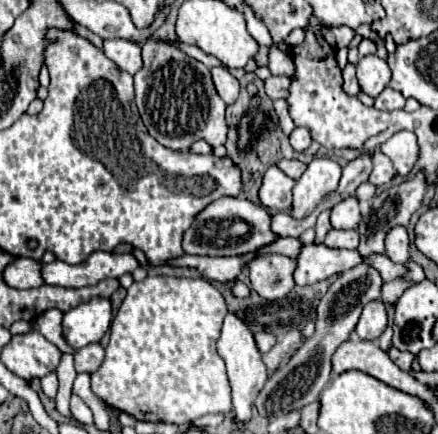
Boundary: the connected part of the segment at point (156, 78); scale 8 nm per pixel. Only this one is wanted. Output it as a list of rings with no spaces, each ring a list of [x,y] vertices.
[[[148,38],[142,44],[142,58],[144,66],[134,74],[134,88],[136,106],[150,136],[172,150],[188,150],[196,140],[206,140],[210,146],[224,144],[226,104],[212,84],[210,70],[164,38]]]

